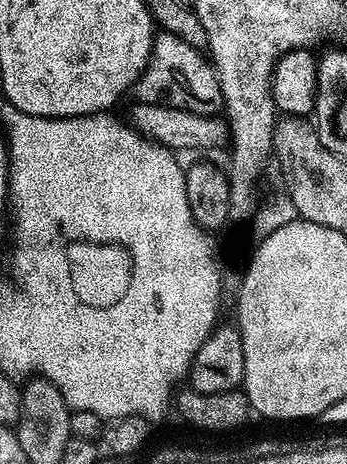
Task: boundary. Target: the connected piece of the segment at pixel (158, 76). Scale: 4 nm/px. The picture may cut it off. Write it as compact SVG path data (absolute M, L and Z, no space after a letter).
M159 30L144 73L138 78L136 96L139 103L155 103L165 107L179 107L201 115L216 115L223 110L222 90L214 64L199 48L180 41L172 33Z

